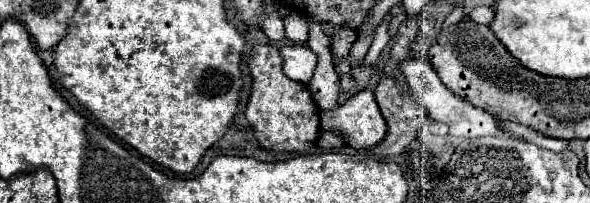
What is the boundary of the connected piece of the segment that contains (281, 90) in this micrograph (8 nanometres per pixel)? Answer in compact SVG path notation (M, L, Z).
M254 45L248 61L252 91L246 105L246 119L264 149L272 151L308 151L320 133L318 107L304 83L296 83L282 73L282 59L274 45Z

